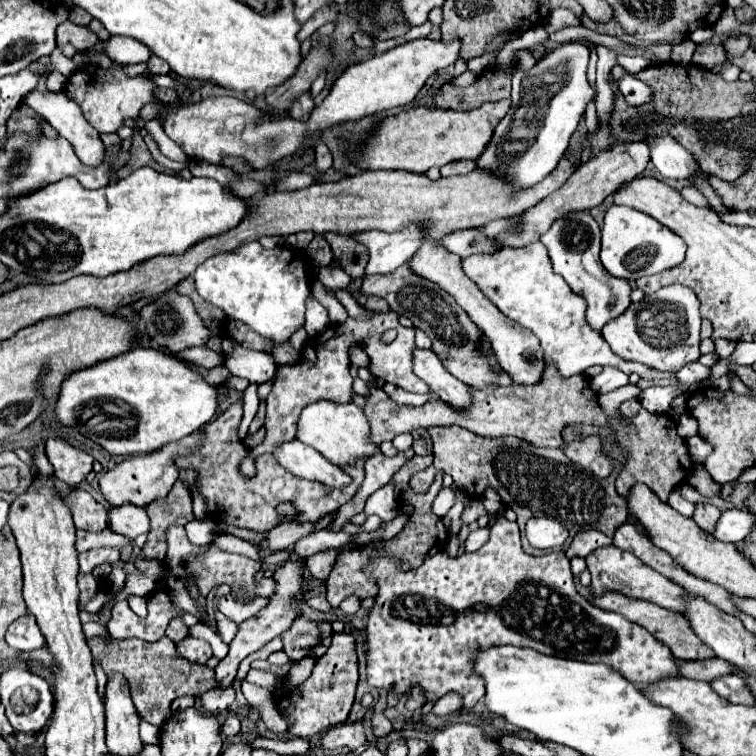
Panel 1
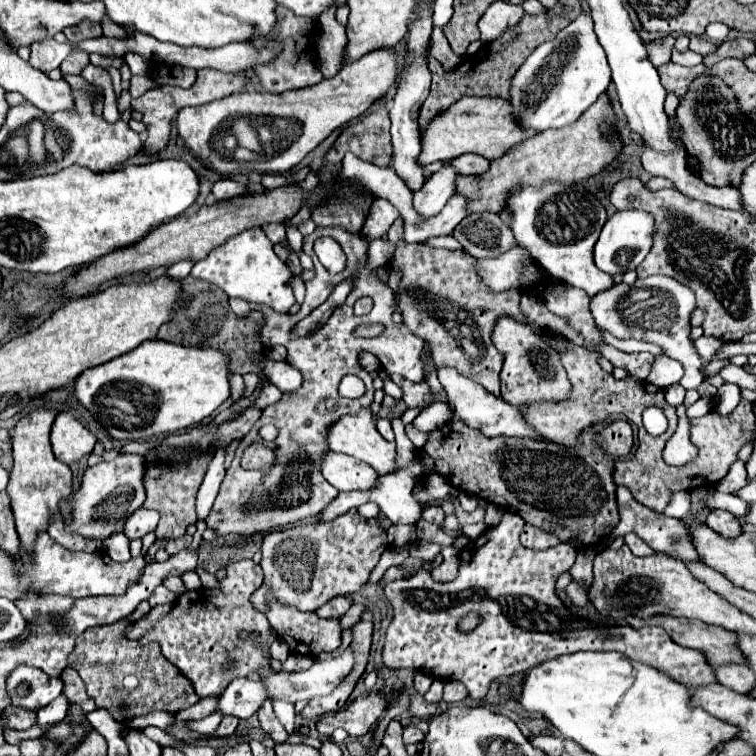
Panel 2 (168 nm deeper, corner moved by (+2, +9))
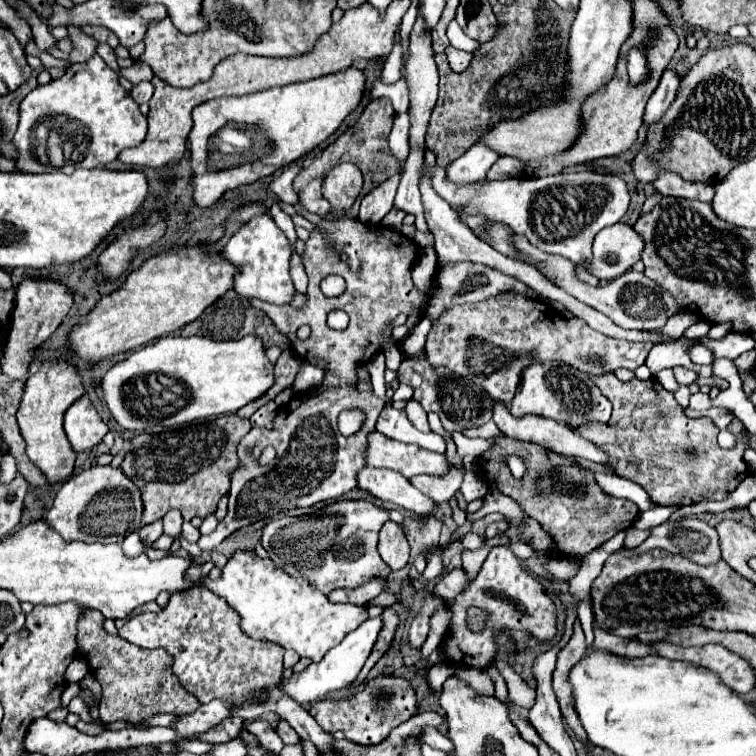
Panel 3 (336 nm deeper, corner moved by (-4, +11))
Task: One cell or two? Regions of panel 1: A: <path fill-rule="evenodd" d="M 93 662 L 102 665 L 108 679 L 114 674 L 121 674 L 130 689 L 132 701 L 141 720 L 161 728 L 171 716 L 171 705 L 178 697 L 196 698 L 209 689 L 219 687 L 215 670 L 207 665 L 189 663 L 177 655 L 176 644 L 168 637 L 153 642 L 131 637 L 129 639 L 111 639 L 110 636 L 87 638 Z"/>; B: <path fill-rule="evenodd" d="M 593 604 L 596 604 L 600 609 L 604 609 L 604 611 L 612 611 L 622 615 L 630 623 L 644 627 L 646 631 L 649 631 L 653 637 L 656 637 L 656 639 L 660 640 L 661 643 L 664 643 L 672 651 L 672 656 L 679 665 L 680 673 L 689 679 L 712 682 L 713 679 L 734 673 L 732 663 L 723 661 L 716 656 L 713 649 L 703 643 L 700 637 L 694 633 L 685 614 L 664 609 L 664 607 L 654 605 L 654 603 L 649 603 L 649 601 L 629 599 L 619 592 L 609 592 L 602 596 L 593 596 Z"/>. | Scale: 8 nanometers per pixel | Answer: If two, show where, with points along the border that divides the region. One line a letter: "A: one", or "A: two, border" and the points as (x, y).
A: one
B: two, border (715, 656), (703, 660), (677, 660)

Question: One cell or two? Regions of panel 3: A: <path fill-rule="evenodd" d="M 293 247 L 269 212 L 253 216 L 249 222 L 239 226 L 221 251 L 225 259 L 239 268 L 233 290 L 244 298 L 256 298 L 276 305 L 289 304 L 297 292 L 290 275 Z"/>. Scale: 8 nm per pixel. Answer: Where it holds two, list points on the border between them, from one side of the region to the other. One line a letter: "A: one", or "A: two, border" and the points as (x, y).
A: one

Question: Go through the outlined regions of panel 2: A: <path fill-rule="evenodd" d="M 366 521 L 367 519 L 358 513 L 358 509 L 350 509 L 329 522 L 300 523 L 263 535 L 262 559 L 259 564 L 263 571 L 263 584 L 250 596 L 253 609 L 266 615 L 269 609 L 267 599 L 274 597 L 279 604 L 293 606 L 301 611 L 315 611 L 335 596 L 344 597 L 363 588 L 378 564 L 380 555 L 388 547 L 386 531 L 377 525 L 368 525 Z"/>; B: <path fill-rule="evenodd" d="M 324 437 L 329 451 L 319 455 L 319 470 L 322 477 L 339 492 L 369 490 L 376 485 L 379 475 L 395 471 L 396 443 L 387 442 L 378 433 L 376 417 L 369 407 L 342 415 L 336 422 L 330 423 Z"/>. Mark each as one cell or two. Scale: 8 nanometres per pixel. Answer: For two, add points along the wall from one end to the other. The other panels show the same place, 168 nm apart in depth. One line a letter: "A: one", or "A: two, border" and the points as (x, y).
A: one
B: two, border (329, 451), (346, 453), (360, 459), (379, 474)

